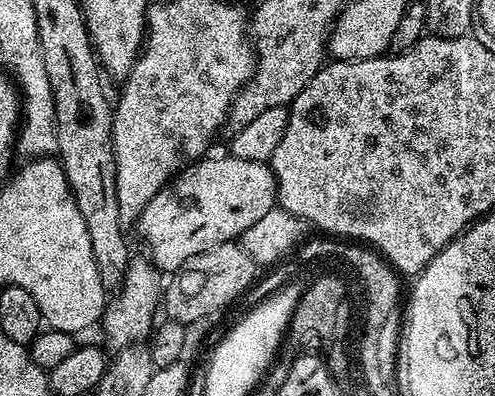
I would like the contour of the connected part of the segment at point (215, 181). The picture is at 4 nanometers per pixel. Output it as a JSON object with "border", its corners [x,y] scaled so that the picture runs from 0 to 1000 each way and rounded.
{"border":[[[461,389],[428,394],[368,424],[321,490],[313,490],[313,500],[305,500],[305,510],[297,510],[289,540],[277,553],[273,586],[285,593],[285,606],[301,634],[295,636],[299,654],[327,689],[356,687],[378,652],[410,641],[410,631],[426,631],[426,621],[477,609],[495,588],[499,571],[515,571],[515,561],[523,561],[523,551],[531,551],[531,540],[539,540],[560,515],[560,455],[541,412],[499,409]]]}

